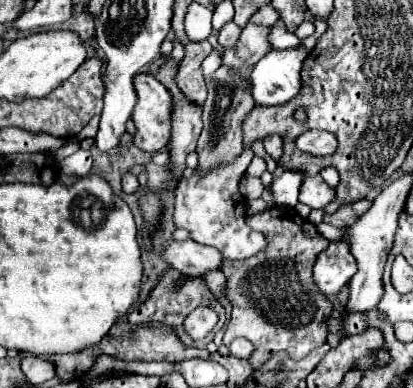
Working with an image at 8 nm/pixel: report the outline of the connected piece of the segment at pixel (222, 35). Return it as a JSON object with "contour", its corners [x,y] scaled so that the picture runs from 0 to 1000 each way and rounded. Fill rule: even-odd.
{"contour":[[[550,59],[535,80],[530,80],[530,116],[540,126],[559,126],[569,121],[569,106],[579,106],[579,85],[584,75],[569,59]]]}

